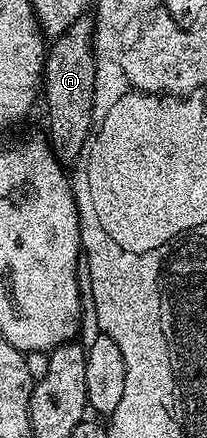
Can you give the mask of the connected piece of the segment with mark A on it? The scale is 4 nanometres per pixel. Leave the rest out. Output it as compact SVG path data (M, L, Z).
M78 17L60 37L50 42L43 63L41 101L47 104L46 140L59 164L74 166L91 135L91 120L95 106L95 18Z

